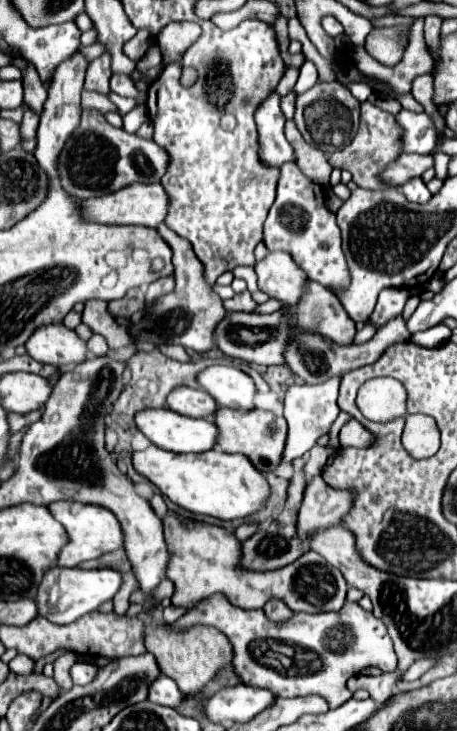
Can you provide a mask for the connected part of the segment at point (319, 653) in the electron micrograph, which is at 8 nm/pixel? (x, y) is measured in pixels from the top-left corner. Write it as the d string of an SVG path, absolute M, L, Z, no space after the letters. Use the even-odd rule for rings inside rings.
M210 596L210 600L206 600L204 604L204 610L194 608L194 612L186 612L168 628L186 630L196 624L210 624L220 632L224 632L232 642L234 670L242 678L242 682L250 686L266 688L274 692L278 698L320 694L328 700L330 708L338 708L350 698L350 692L346 688L348 678L360 674L360 670L368 666L378 666L382 672L392 672L396 666L396 652L384 622L378 620L372 612L366 612L360 604L352 604L352 602L346 602L344 608L338 612L318 612L318 614L296 612L286 622L274 622L264 614L264 610L242 610L238 606L232 606L224 596Z

